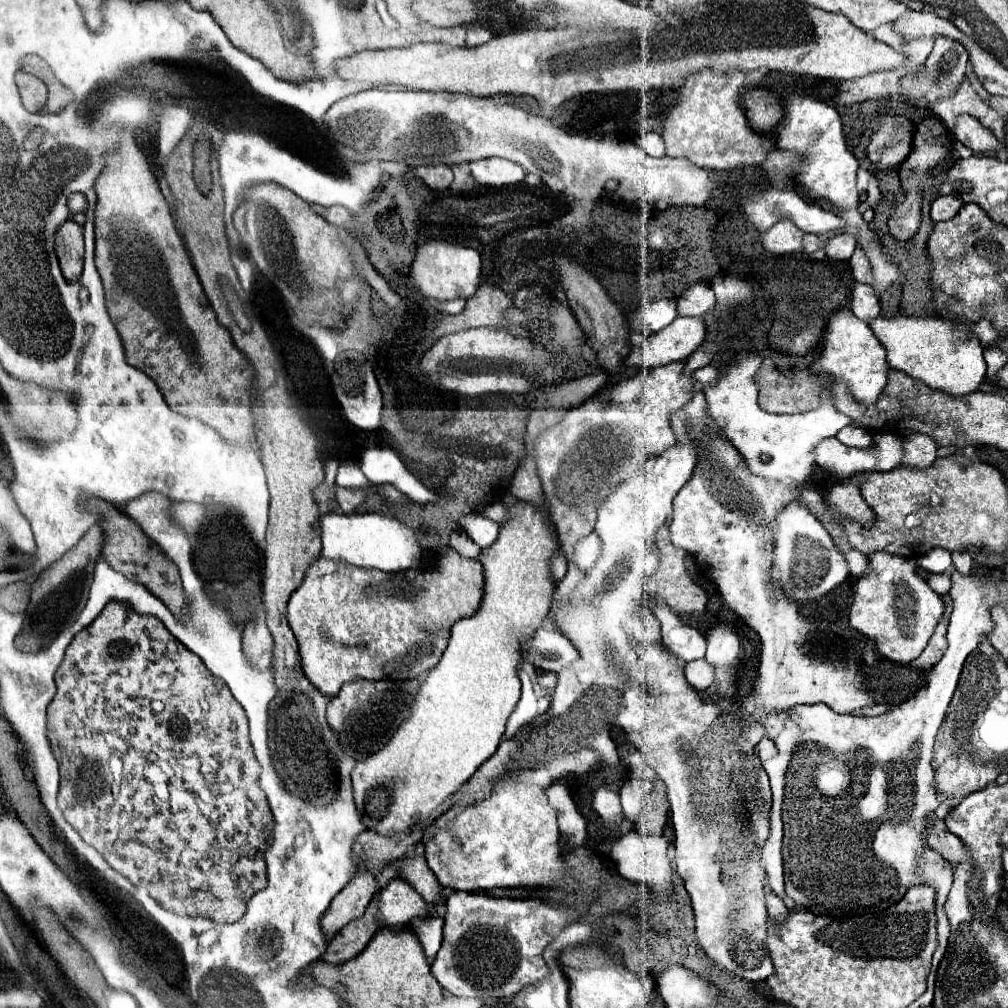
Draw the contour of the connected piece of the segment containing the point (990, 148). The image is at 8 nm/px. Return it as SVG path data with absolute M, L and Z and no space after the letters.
M959 115L953 133L973 153L995 153L1001 147L995 135L971 115Z

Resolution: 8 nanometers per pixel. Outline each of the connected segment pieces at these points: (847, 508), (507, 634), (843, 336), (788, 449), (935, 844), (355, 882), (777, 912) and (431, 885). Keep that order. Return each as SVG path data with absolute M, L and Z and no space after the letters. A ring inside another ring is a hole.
M863 473L853 475L849 479L837 481L829 491L827 491L827 503L839 511L843 517L857 521L861 525L871 525L875 521L875 511L869 509L861 495L861 481Z
M515 499L513 503L507 503L505 509L511 515L509 523L501 523L495 543L479 553L485 571L481 607L475 615L459 619L451 627L451 639L441 661L421 679L423 683L409 719L401 723L383 749L365 761L359 761L351 771L353 797L361 823L365 829L377 831L379 835L395 835L417 825L421 819L429 819L445 799L457 793L477 767L495 753L503 739L505 723L521 697L517 665L521 661L523 645L549 617L551 597L555 593L555 583L549 577L549 559L553 557L553 551L557 551L557 535L555 529L549 531L549 527L545 527L545 519L541 519L537 507L529 507L529 503Z
M847 307L839 309L829 319L827 333L825 333L825 349L823 349L821 357L815 361L813 369L823 369L823 371L843 379L845 383L849 383L851 395L865 407L877 403L881 391L887 385L889 371L891 371L891 367L887 363L885 347L873 335L871 327L867 323L863 323L861 319L857 319L853 315L853 311Z
M739 353L737 361L727 367L725 375L721 375L721 381L709 391L705 391L709 413L717 421L717 425L723 427L727 439L739 449L739 453L745 457L747 467L755 475L775 479L787 487L799 487L805 483L815 465L813 449L817 447L817 443L821 439L837 435L853 421L841 411L837 411L831 397L823 399L813 411L793 415L775 415L763 411L757 403L757 383L753 379L759 367L761 359L755 353ZM763 455L769 455L769 461L763 461Z
M935 815L929 821L927 843L929 843L931 849L935 849L937 853L941 853L949 863L969 861L969 851L963 847L961 839L957 839L953 833L949 833L949 829L945 827L945 823L941 823Z
M359 873L355 875L343 891L335 895L329 909L321 917L321 931L331 939L335 937L349 921L359 919L373 899L373 895L379 891L375 875L371 873Z
M769 887L765 889L765 903L767 903L767 911L769 911L769 915L771 915L771 919L777 919L777 921L783 921L787 915L787 907L785 907L785 903L783 903L783 899L779 897L779 895L775 895Z
M413 857L413 861L405 861L399 875L407 879L427 903L437 905L441 901L445 889L441 887L441 883L437 883L437 877L429 869L425 857Z

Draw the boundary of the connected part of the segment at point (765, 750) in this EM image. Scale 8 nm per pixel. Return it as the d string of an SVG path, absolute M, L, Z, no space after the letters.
M761 739L761 741L757 743L757 747L755 747L755 753L757 753L761 759L771 759L771 757L777 755L777 747L775 747L775 743L773 743L771 739Z

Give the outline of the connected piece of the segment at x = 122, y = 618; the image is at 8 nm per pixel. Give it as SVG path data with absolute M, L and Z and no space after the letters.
M107 603L101 615L97 615L89 627L73 637L65 651L65 659L55 673L55 683L57 693L47 707L47 729L55 759L59 761L59 809L63 811L67 823L71 823L81 839L93 845L115 871L125 875L133 885L145 887L161 907L177 915L207 917L215 923L239 921L245 915L253 893L267 887L265 851L271 847L273 839L273 813L269 811L265 793L259 787L259 767L249 743L247 715L233 699L225 683L211 675L201 659L197 659L197 655L193 655L183 643L177 643L177 639L173 639L157 617L139 615L127 603Z

